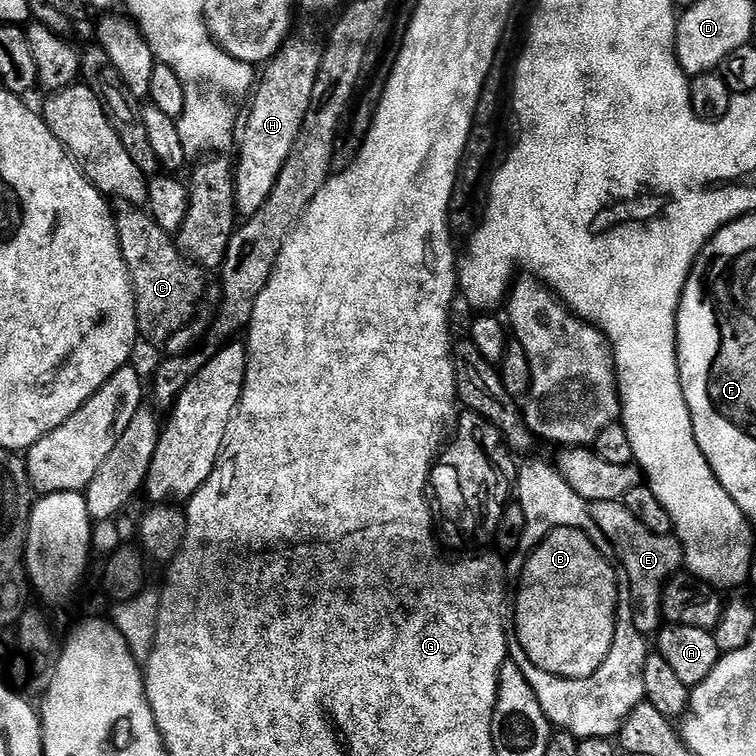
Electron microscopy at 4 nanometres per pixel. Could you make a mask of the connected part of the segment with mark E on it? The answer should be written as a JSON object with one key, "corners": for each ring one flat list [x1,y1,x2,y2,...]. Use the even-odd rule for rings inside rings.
{"corners":[[618,500,589,504,588,513,594,518,594,526,598,526,598,530,602,530,604,537,616,548,622,576,630,590,634,626,645,638,659,633,662,627,660,602,664,597,664,586,681,571,684,564,684,549,680,541,675,535,650,534,650,530,646,530,646,526,642,526,642,522,638,522,638,518,634,518,634,514,630,514,630,510,626,510,624,503]]}

